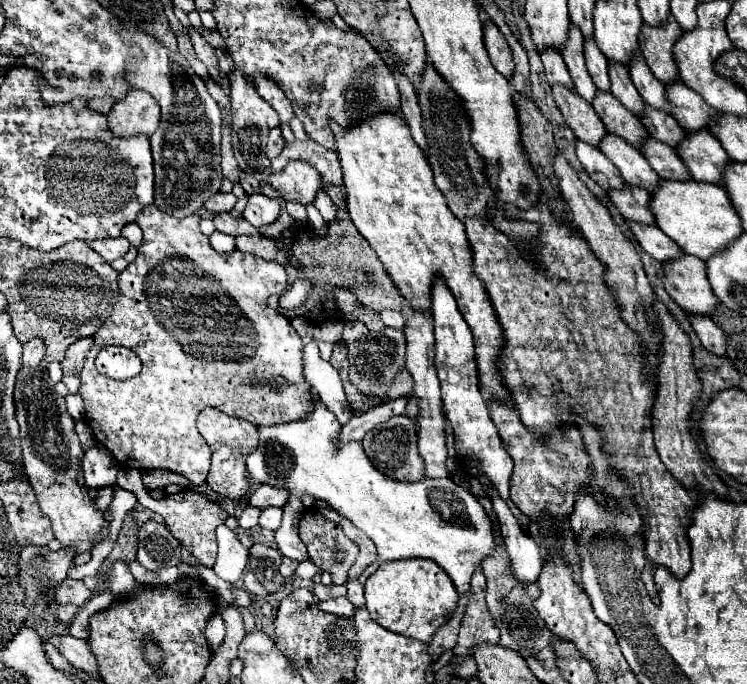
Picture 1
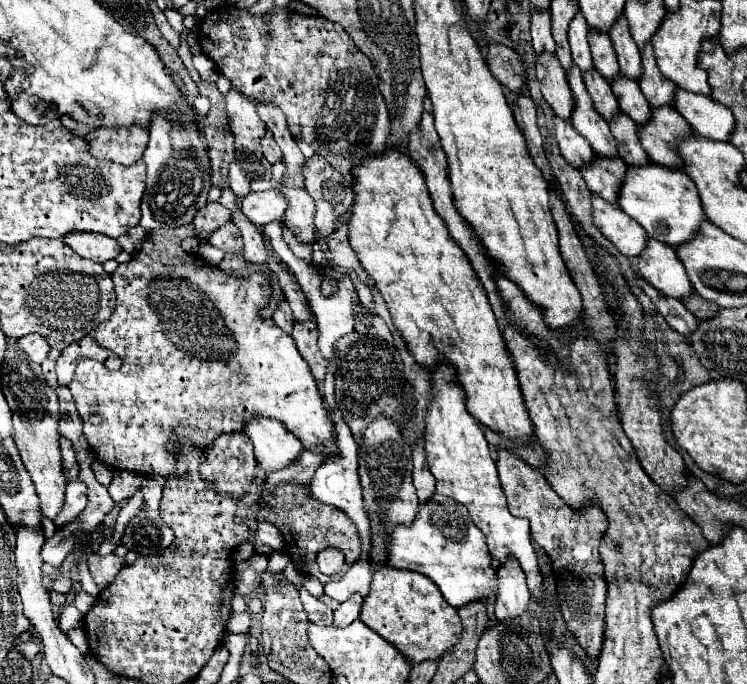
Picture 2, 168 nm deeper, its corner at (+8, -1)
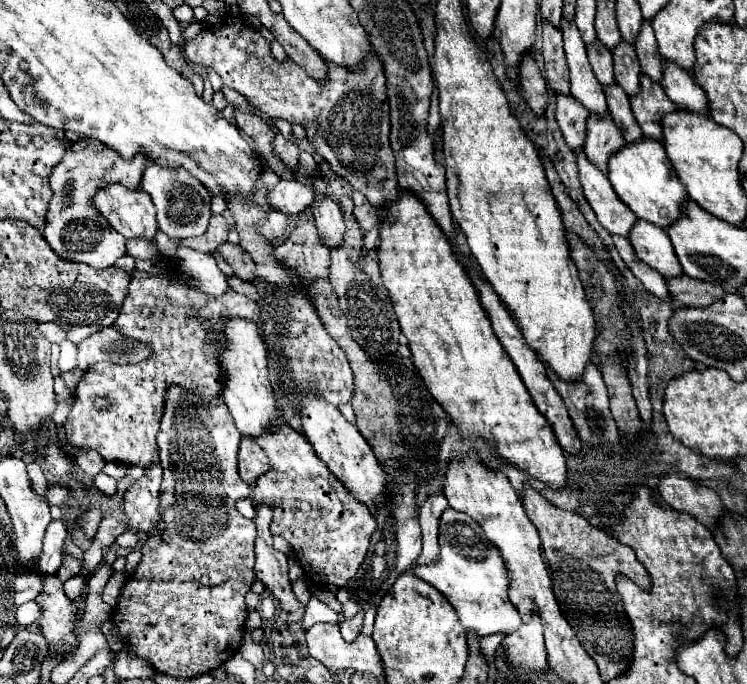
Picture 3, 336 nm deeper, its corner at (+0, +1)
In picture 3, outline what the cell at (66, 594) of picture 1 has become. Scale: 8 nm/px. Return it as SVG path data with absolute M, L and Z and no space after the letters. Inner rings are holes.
M63 554L63 564L61 564L59 570L57 570L57 578L59 578L61 582L67 582L69 578L77 576L79 572L81 572L81 564L79 564L79 560L73 558L71 554Z

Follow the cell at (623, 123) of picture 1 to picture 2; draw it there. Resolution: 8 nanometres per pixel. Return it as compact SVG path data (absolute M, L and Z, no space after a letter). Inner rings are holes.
M593 68L583 74L583 80L585 80L585 86L587 86L593 102L595 102L597 112L609 122L619 112L619 104L611 90L611 84L607 80L603 80L599 70L593 70Z

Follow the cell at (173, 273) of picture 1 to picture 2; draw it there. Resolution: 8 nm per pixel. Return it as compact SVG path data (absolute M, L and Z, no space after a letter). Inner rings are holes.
M193 226L153 230L143 250L129 264L119 264L115 274L111 274L117 290L117 306L113 316L95 328L93 338L103 348L119 354L123 366L113 372L96 360L81 360L69 382L83 420L83 436L91 450L111 468L131 470L141 476L169 476L179 454L179 442L171 444L175 436L209 446L215 436L241 430L245 418L261 414L283 422L301 440L305 450L335 458L341 452L337 432L307 362L303 362L289 334L275 326L273 320L259 316L259 310L271 300L269 278L261 272L249 278L223 274L219 268L205 264L181 248L181 240L187 236L193 236ZM95 404L99 412L91 414L91 406Z

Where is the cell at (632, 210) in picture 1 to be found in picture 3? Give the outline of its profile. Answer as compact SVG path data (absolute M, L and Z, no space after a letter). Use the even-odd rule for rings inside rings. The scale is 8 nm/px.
M609 114L605 118L589 116L589 120L587 120L587 142L583 146L583 152L595 168L599 168L607 176L607 172L609 172L607 162L609 162L611 154L615 154L623 146L625 146L625 138L623 138L621 130L613 124Z

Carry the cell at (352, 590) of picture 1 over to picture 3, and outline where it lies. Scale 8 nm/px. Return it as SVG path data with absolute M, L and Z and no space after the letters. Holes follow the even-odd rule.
M357 614L357 616L353 616L351 620L339 622L339 630L341 630L341 634L343 634L343 638L345 638L347 642L353 642L353 640L357 638L357 634L361 632L361 624L363 624L363 616Z

